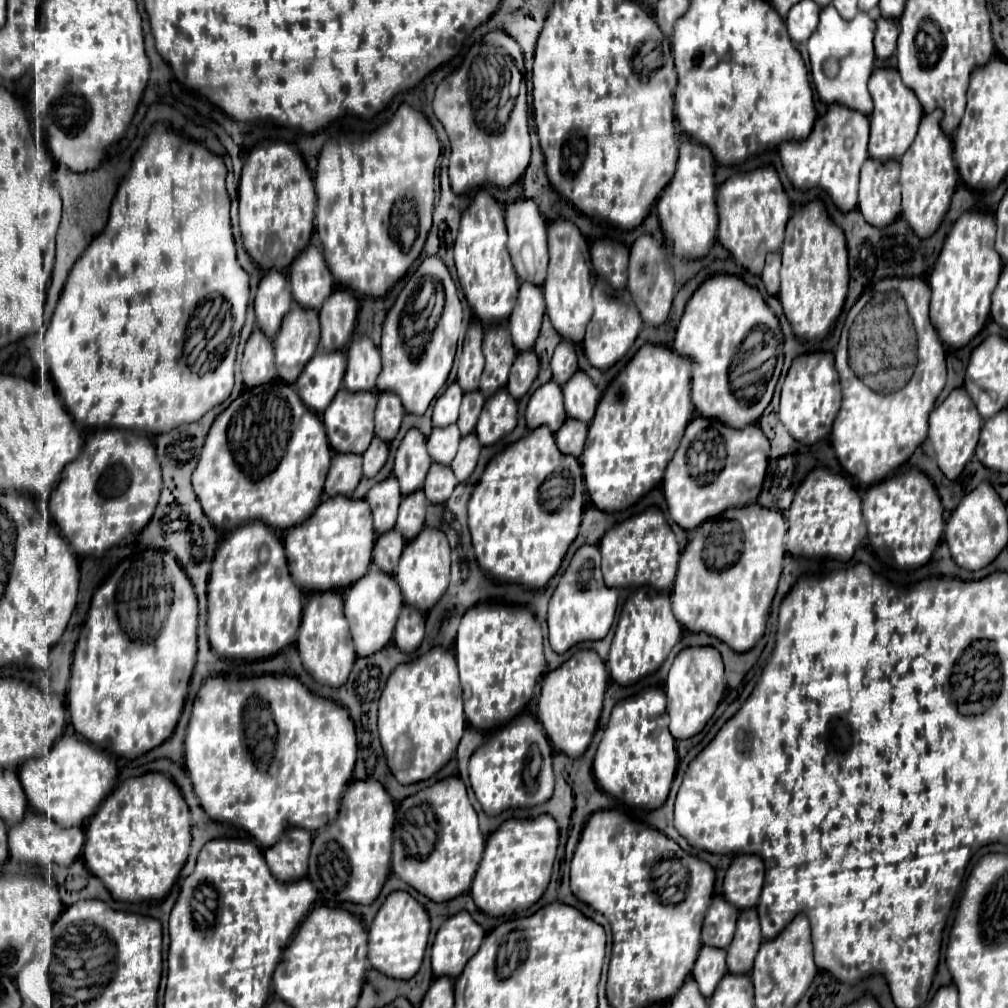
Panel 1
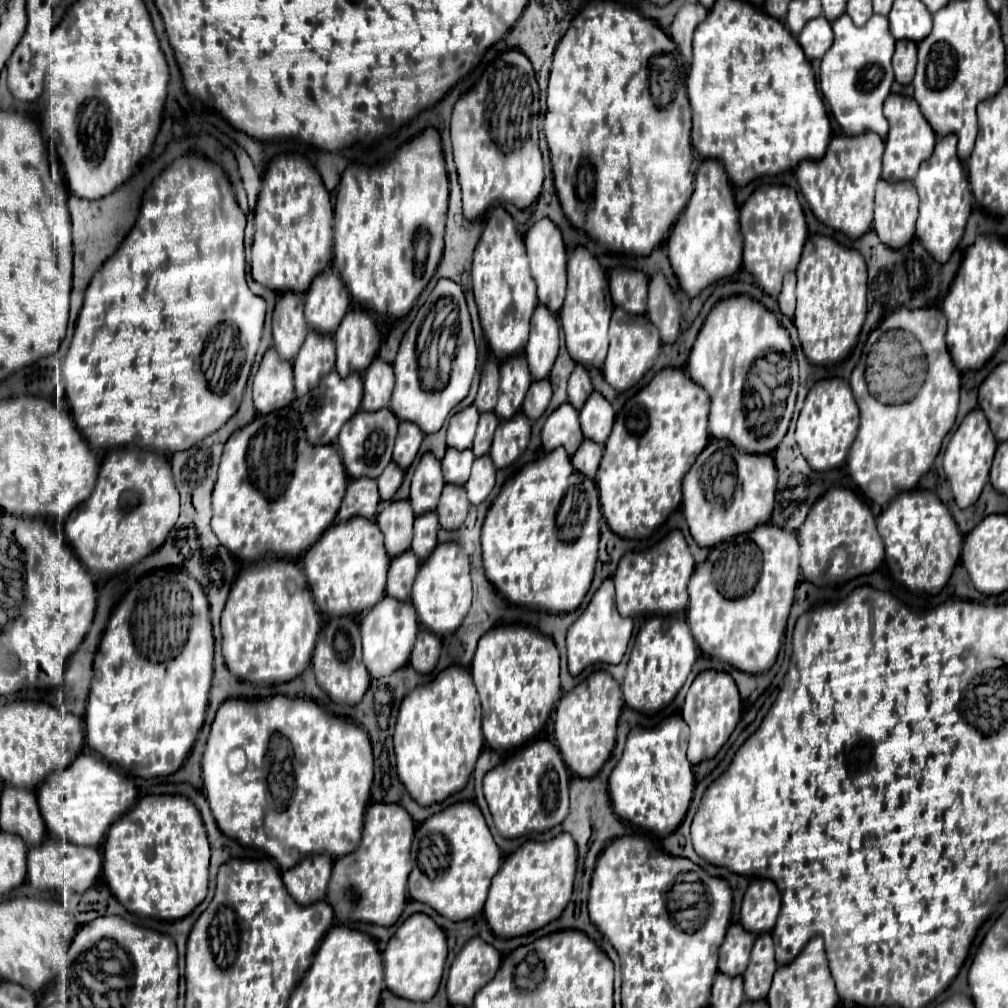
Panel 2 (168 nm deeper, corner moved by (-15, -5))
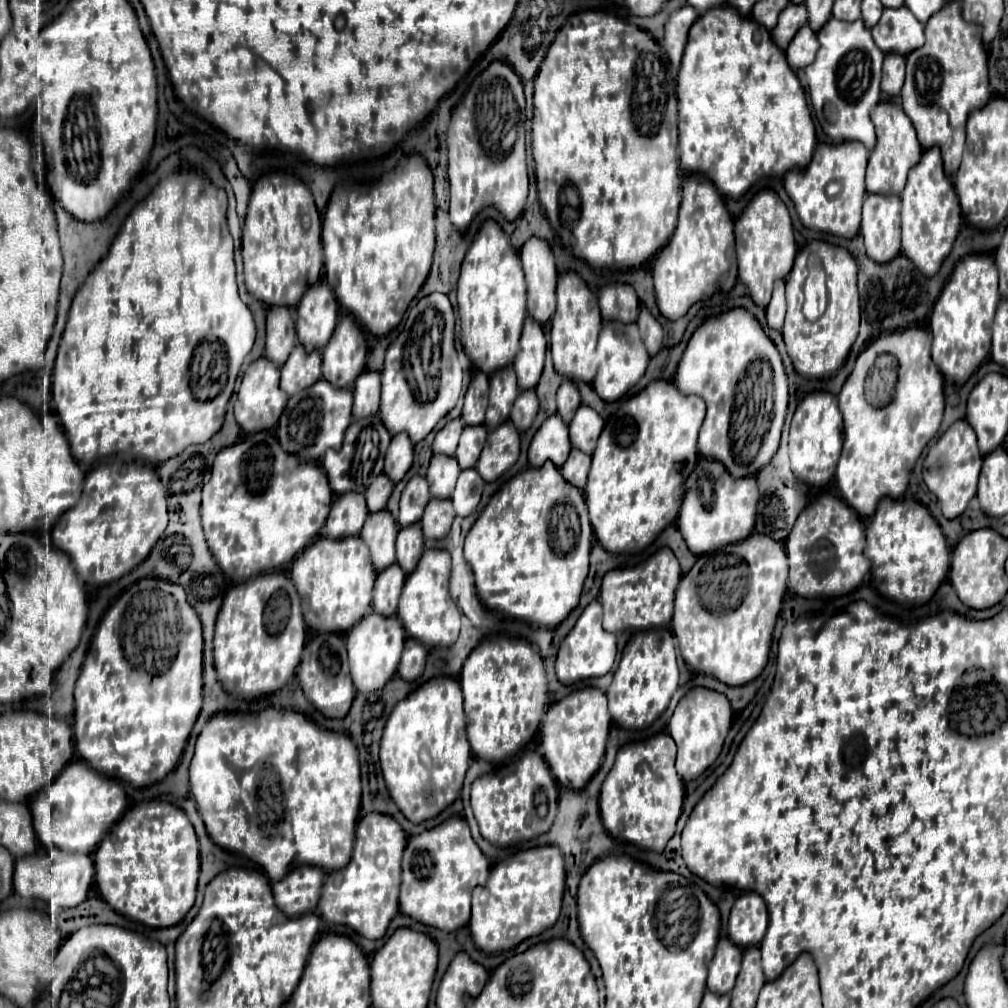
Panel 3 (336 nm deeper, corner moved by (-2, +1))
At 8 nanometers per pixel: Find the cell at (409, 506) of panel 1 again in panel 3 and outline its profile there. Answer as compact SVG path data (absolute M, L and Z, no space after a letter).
M414 524L414 528L402 528L398 532L398 540L396 540L396 562L398 566L410 574L420 556L424 552L424 536L420 530L420 524Z

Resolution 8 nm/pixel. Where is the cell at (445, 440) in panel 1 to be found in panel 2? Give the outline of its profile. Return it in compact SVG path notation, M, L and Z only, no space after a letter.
M447 448L445 458L441 460L443 464L443 476L445 482L453 482L453 484L465 484L471 472L471 464L475 460L473 450L455 450L455 448Z

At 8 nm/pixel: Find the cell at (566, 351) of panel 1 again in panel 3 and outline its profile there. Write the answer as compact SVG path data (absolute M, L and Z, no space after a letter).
M564 378L562 386L560 386L560 390L558 390L556 402L558 402L558 416L560 416L566 424L570 424L570 420L574 418L574 412L576 412L578 406L582 404L576 384Z

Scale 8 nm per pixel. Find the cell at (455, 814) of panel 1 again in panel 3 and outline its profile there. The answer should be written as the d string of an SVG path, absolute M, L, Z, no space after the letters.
M448 818L434 830L408 840L402 860L400 912L444 932L454 932L470 920L470 896L476 886L486 884L490 862L470 836L470 828L462 818Z

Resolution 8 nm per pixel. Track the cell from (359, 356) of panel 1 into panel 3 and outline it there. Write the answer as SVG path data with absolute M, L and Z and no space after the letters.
M362 372L354 382L354 408L352 414L356 420L368 418L378 412L380 406L380 374L378 372Z

